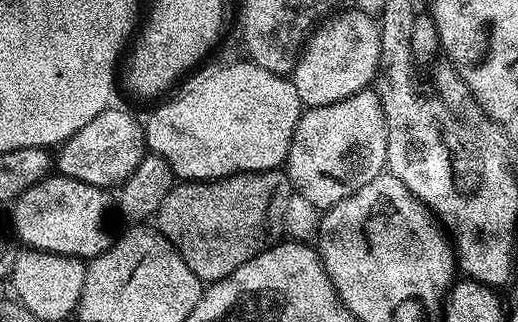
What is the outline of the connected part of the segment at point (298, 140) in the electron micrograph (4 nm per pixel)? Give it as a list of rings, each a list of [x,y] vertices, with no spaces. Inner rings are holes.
[[[367,88],[336,104],[303,109],[302,119],[298,122],[292,140],[292,148],[284,163],[284,171],[296,193],[304,200],[310,201],[319,211],[325,212],[355,194],[360,188],[364,188],[372,180],[376,180],[376,176],[386,170],[387,148],[384,108],[380,104],[377,89]]]

